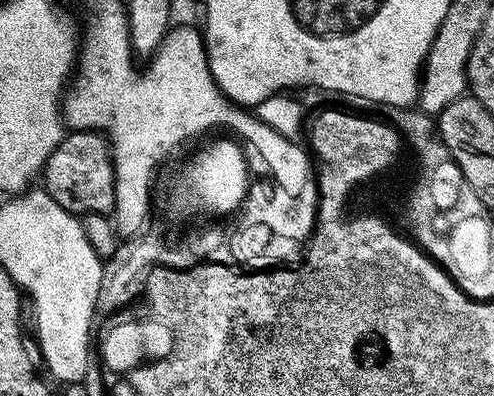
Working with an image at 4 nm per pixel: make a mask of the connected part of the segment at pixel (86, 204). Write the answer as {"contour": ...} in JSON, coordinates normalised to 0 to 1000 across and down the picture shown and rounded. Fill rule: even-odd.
{"contour":[[[176,326],[134,333],[95,402],[87,472],[103,503],[140,538],[227,540],[233,523],[233,432],[219,356],[206,338]]]}

